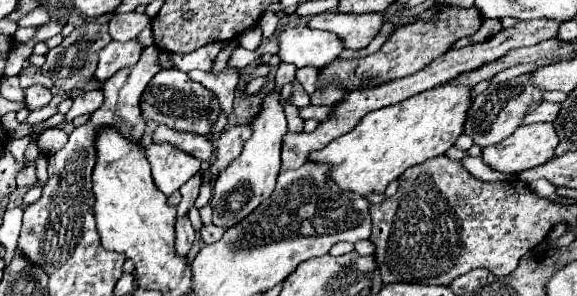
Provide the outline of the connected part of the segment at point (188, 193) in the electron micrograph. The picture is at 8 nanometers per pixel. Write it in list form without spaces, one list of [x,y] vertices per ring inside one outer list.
[[[196,172],[196,174],[180,188],[182,200],[180,200],[180,204],[178,204],[178,216],[186,214],[186,212],[194,206],[194,200],[198,198],[198,188],[200,188],[200,184],[202,184],[202,174]]]

